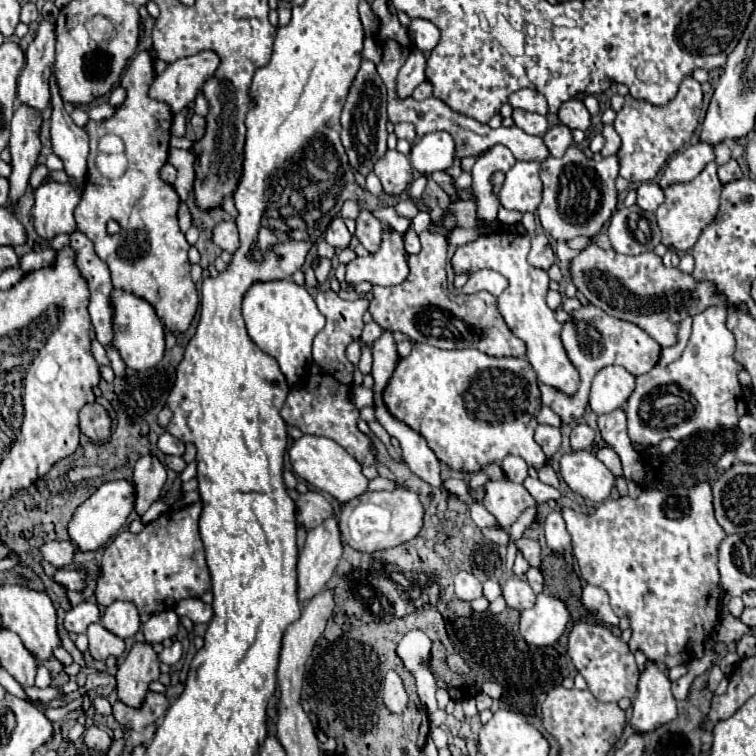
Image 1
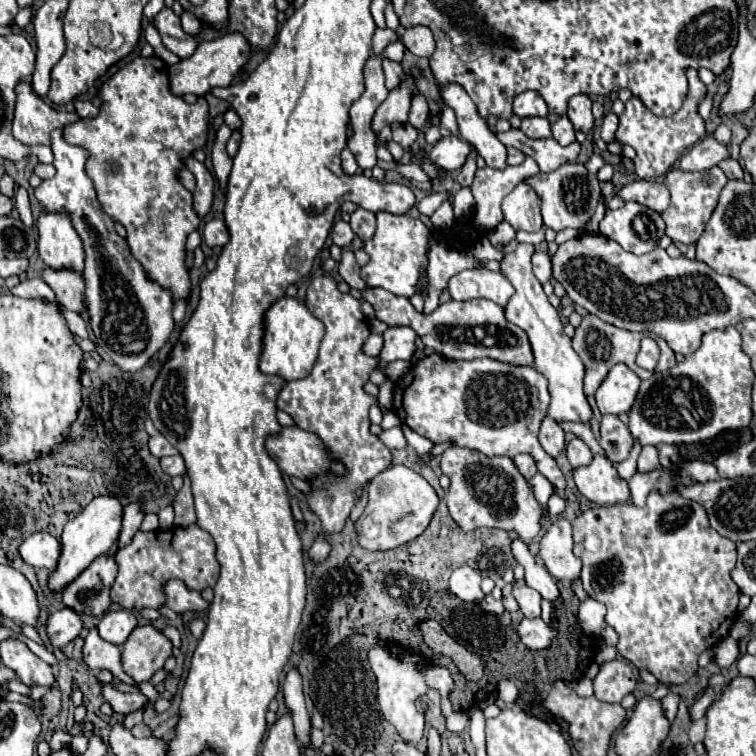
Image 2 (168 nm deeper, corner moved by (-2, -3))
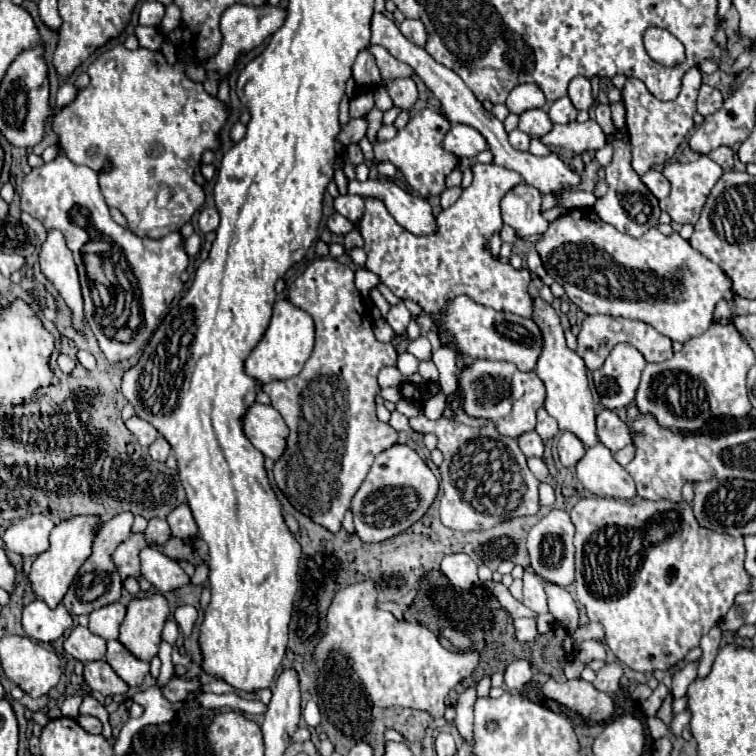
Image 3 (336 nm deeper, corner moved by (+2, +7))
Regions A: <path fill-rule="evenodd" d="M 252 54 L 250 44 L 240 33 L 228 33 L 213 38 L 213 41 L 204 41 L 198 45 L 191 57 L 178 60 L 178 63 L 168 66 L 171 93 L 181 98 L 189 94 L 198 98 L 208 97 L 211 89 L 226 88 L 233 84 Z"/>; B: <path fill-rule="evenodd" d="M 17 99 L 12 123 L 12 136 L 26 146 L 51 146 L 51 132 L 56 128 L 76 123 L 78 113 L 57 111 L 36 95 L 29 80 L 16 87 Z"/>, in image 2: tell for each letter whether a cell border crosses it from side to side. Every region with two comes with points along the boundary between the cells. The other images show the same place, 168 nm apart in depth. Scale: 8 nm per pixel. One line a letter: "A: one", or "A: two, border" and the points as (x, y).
A: one
B: one

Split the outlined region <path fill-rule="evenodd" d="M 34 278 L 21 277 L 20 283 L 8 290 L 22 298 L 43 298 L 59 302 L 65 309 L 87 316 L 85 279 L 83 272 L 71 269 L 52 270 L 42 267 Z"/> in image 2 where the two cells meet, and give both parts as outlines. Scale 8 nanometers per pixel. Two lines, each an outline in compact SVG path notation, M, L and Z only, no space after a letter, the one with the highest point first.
M42 267L40 278L52 288L57 302L65 309L87 316L85 302L85 279L83 272L71 269L52 270L52 267Z
M36 275L34 278L21 277L20 283L8 290L11 295L22 298L43 298L57 302L57 297L47 283Z

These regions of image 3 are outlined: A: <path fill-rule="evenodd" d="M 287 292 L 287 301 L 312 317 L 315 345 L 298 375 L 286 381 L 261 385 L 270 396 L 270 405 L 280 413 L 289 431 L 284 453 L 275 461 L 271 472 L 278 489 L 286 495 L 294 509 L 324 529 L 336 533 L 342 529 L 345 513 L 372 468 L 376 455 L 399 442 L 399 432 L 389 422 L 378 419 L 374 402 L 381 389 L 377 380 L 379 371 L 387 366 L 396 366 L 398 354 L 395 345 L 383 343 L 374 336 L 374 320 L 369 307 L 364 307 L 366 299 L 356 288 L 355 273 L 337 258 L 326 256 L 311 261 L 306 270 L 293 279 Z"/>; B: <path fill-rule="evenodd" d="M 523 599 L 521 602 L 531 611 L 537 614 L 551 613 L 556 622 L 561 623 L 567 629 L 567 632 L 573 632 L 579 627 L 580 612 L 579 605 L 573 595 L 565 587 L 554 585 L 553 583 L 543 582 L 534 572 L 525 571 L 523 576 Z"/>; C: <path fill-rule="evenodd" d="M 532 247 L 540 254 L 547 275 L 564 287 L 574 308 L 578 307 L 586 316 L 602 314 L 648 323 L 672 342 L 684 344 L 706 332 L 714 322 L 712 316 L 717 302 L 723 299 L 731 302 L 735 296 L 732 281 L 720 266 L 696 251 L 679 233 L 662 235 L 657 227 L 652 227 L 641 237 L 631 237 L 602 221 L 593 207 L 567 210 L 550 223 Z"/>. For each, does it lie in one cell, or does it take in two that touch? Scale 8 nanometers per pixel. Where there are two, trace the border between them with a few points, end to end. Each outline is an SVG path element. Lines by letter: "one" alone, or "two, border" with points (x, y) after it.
A: one
B: two, border (544, 582), (543, 589), (549, 610)
C: one

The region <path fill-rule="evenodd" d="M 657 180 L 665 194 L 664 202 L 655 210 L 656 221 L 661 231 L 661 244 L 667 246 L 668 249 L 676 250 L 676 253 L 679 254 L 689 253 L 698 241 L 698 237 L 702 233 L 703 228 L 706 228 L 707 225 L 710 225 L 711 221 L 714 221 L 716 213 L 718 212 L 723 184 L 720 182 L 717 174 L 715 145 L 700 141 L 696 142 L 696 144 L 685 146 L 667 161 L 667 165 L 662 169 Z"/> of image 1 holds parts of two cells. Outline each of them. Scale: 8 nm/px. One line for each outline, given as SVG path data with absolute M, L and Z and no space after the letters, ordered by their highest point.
M703 141L689 144L667 161L667 165L657 178L659 186L664 189L675 182L694 180L705 166L713 161L715 145Z
M715 161L709 162L694 180L667 185L663 189L665 200L655 210L656 221L661 231L661 244L667 246L668 249L676 250L679 254L689 253L698 241L703 228L714 221L722 187Z

